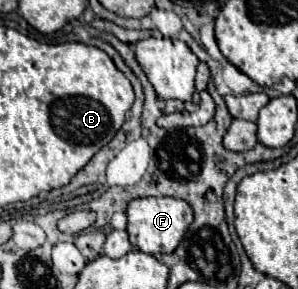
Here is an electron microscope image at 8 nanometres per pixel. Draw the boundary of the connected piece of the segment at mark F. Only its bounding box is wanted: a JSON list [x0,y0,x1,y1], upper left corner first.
[125,198,193,254]

